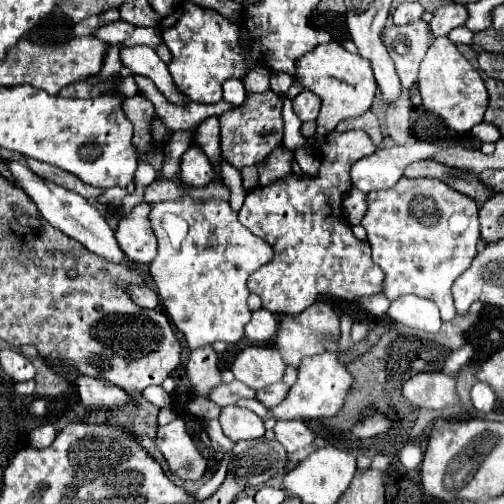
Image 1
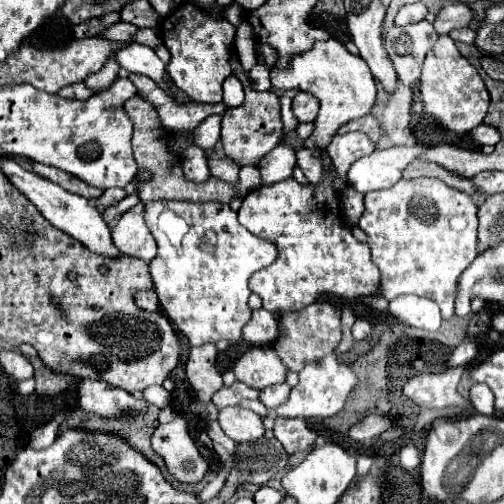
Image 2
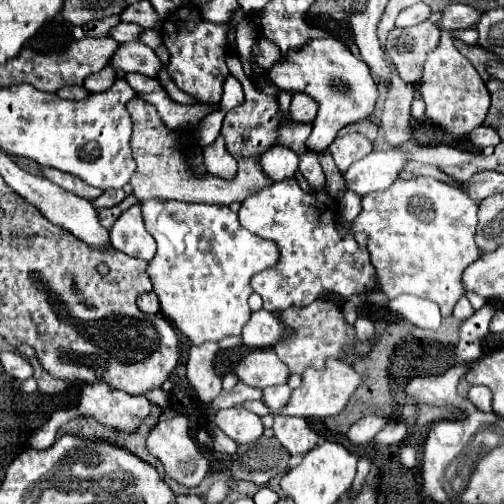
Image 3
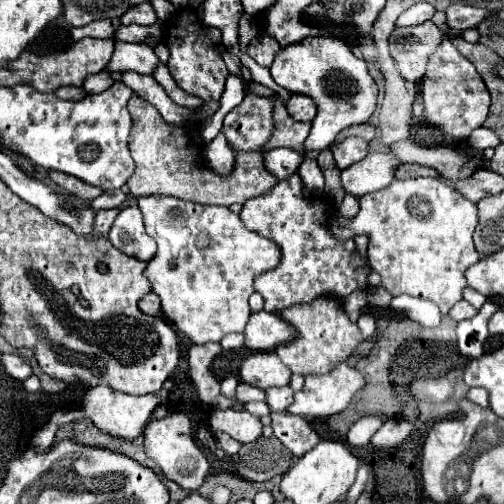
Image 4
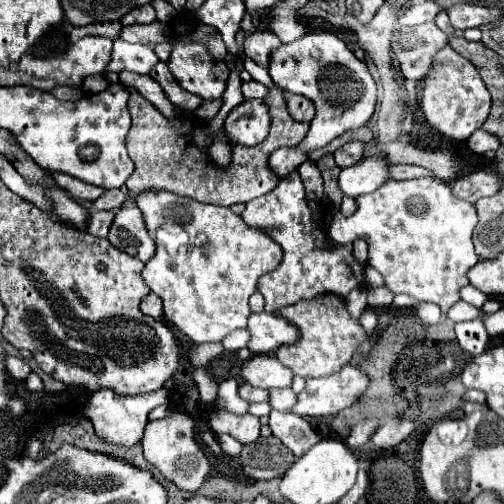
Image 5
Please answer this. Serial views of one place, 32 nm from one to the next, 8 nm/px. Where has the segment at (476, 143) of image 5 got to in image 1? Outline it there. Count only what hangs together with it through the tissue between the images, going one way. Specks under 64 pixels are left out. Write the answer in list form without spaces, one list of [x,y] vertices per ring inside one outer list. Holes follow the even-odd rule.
[[[486,122],[476,124],[476,126],[472,128],[472,136],[474,136],[478,142],[482,142],[482,144],[494,143],[496,140],[500,140],[498,130],[496,130],[492,124],[486,124]],[[482,128],[484,128],[484,130],[482,130]]]

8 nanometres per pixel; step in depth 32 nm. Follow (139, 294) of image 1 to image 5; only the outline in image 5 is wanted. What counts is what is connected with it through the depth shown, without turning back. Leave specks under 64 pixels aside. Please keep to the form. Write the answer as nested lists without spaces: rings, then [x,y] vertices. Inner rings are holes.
[[[150,292],[150,294],[142,300],[140,310],[142,310],[146,316],[152,316],[152,318],[156,318],[156,320],[162,320],[162,300],[160,300],[160,296],[156,296],[156,294]]]

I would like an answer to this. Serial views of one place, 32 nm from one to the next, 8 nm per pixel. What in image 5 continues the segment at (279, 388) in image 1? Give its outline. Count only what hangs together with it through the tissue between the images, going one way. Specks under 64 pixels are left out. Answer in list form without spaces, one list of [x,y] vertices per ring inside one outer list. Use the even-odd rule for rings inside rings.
[[[292,388],[270,390],[270,406],[272,406],[274,410],[288,412],[288,410],[292,410],[294,404],[296,404],[296,394],[292,392]]]

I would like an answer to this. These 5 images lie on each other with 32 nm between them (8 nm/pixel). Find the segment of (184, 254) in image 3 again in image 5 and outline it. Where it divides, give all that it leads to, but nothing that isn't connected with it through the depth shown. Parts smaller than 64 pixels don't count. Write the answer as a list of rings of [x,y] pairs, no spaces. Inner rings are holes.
[[[138,192],[134,196],[140,208],[148,234],[156,242],[156,254],[142,270],[148,288],[164,300],[164,318],[180,332],[184,332],[194,344],[222,342],[236,328],[244,328],[250,316],[248,298],[256,292],[260,276],[272,272],[282,260],[282,248],[262,228],[252,228],[242,222],[242,216],[226,206],[204,204],[176,196],[174,192]]]

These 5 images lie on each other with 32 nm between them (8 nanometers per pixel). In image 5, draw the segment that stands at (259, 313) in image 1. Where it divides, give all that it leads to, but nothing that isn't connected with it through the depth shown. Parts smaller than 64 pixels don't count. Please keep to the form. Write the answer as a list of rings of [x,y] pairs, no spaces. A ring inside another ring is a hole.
[[[250,314],[248,330],[252,334],[248,344],[252,354],[276,354],[280,346],[288,346],[298,340],[296,326],[288,324],[280,314]]]

